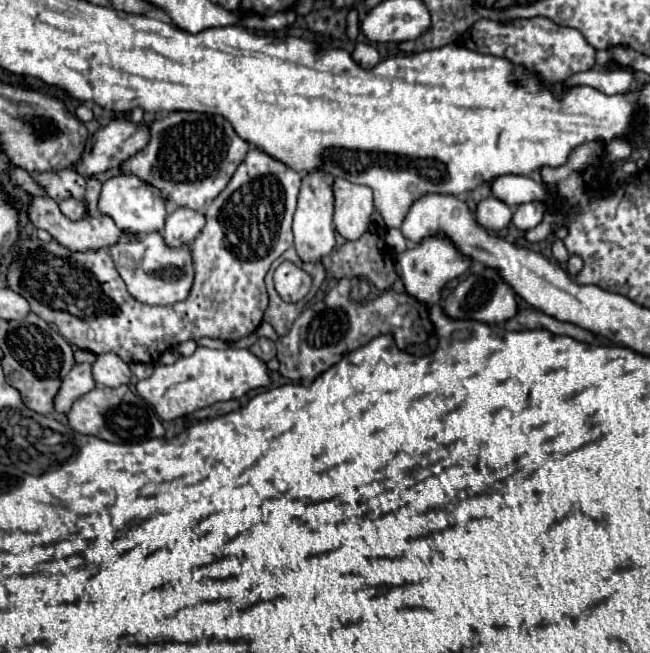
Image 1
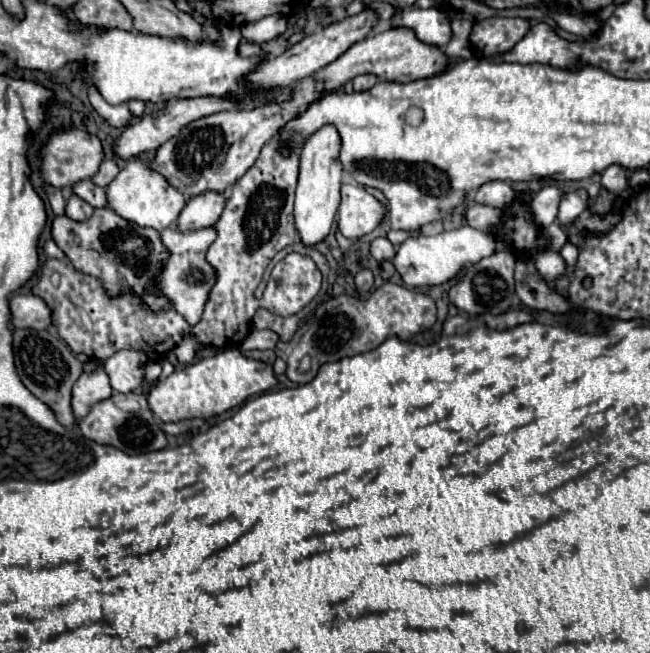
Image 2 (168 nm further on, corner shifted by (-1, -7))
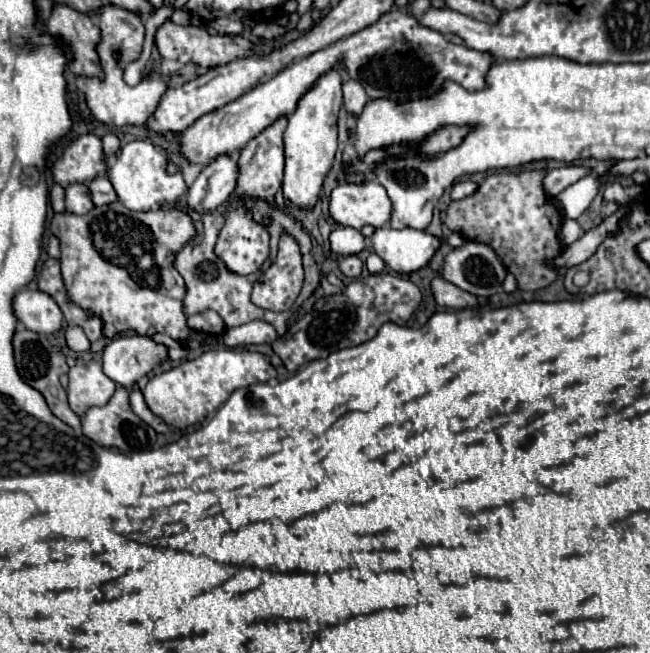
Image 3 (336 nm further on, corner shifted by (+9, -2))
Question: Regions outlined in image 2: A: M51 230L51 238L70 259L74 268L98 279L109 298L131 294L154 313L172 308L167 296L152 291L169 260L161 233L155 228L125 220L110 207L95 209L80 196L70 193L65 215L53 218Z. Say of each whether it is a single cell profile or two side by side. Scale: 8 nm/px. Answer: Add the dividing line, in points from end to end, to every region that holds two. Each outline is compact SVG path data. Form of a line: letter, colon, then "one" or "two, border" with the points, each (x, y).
A: two, border (94, 208), (88, 219), (76, 220), (64, 215)

